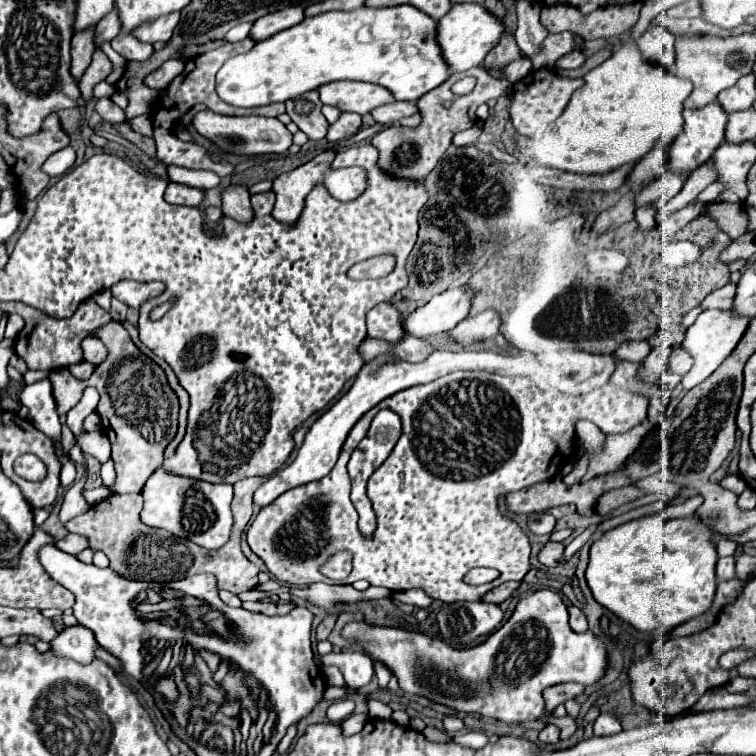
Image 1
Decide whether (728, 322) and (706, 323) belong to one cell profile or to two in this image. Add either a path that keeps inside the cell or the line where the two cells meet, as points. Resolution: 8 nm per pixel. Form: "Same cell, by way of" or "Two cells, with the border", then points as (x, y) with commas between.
Same cell, by way of (717, 322)

